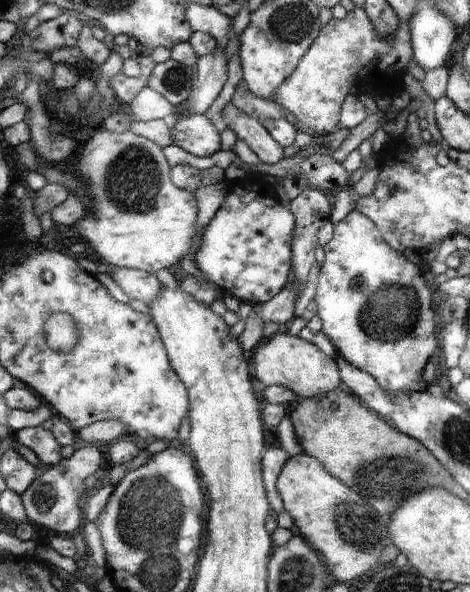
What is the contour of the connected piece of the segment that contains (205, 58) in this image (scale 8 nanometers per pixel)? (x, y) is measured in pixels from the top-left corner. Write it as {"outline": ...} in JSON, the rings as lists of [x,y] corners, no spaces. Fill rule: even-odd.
{"outline":[[[219,44],[209,54],[198,57],[195,70],[197,80],[193,81],[194,87],[188,96],[188,100],[183,102],[189,103],[189,107],[180,111],[177,115],[173,115],[173,118],[166,119],[169,128],[172,127],[174,118],[179,115],[186,115],[187,113],[203,114],[213,104],[213,101],[225,86],[225,82],[227,82],[228,59],[228,54]]]}

